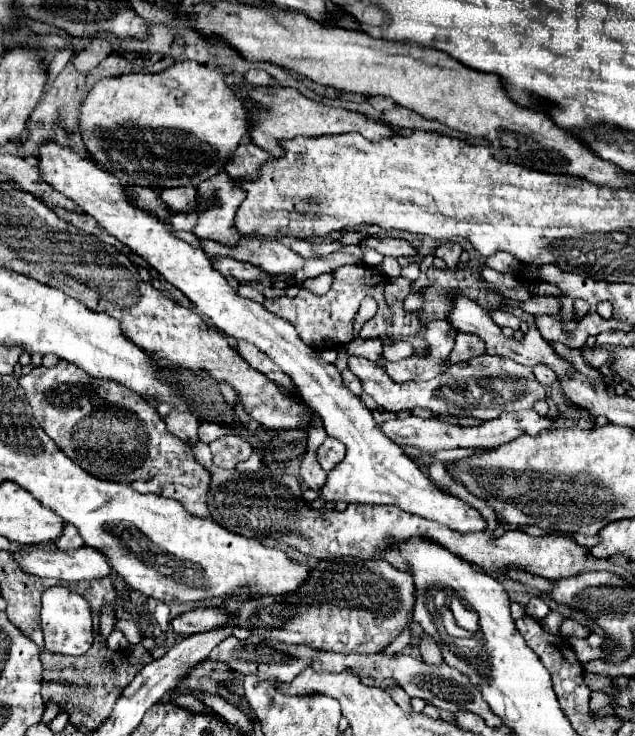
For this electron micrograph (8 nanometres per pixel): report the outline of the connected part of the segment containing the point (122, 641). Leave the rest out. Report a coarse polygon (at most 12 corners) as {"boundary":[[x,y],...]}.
{"boundary":[[114,629],[107,639],[112,651],[124,651],[128,645],[124,634]]}

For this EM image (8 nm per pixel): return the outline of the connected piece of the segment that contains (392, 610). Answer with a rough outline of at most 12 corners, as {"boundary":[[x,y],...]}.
{"boundary":[[319,560],[293,594],[245,602],[251,634],[379,654],[407,628],[413,578]]}

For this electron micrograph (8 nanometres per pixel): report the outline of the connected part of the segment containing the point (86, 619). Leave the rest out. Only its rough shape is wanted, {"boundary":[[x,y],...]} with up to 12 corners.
{"boundary":[[65,586],[43,594],[45,650],[91,648],[89,604]]}

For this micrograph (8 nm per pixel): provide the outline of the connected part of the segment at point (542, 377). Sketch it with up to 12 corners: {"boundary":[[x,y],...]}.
{"boundary":[[545,364],[533,366],[541,384],[553,384],[557,374]]}

